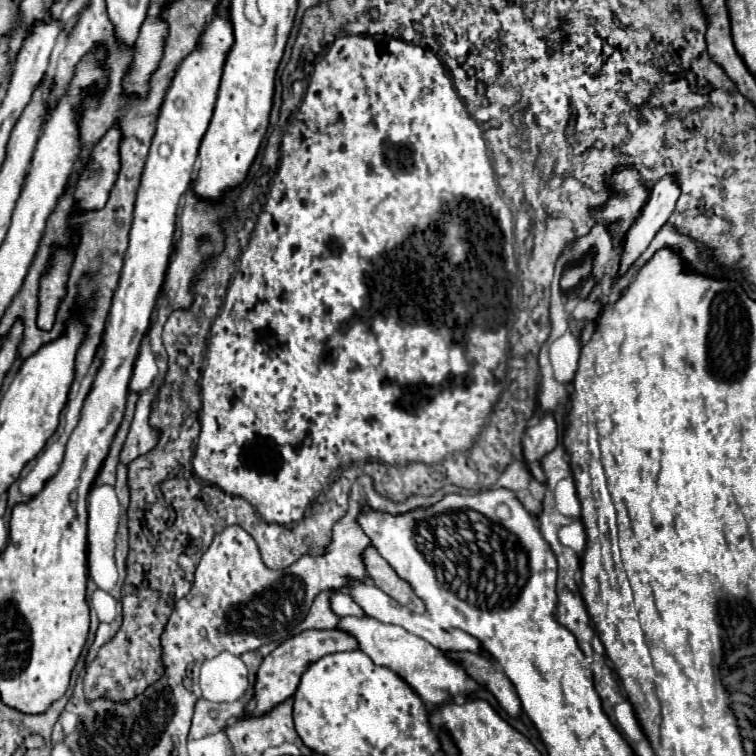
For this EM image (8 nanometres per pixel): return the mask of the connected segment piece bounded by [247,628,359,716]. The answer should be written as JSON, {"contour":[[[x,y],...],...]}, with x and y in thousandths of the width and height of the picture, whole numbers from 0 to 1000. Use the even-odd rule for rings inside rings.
{"contour":[[[403,833],[382,847],[377,847],[372,854],[366,854],[353,870],[348,870],[348,878],[340,889],[340,905],[337,905],[337,937],[327,942],[327,947],[345,947],[356,942],[361,934],[377,929],[385,923],[396,907],[398,892],[422,870],[440,862],[456,862],[456,860],[472,860],[472,847],[464,839],[456,839],[454,833]]]}

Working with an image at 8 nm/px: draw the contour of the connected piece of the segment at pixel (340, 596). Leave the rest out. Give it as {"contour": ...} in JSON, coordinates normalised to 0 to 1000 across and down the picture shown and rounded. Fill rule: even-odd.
{"contour":[[[446,780],[438,791],[438,804],[446,815],[483,815],[483,810],[478,807],[478,802],[472,802],[472,796],[467,796],[467,791],[462,791],[462,786],[456,780]]]}

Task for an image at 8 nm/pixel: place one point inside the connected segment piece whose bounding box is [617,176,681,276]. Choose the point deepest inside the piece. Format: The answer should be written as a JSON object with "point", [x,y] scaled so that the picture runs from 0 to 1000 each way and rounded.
{"point":[878,257]}

